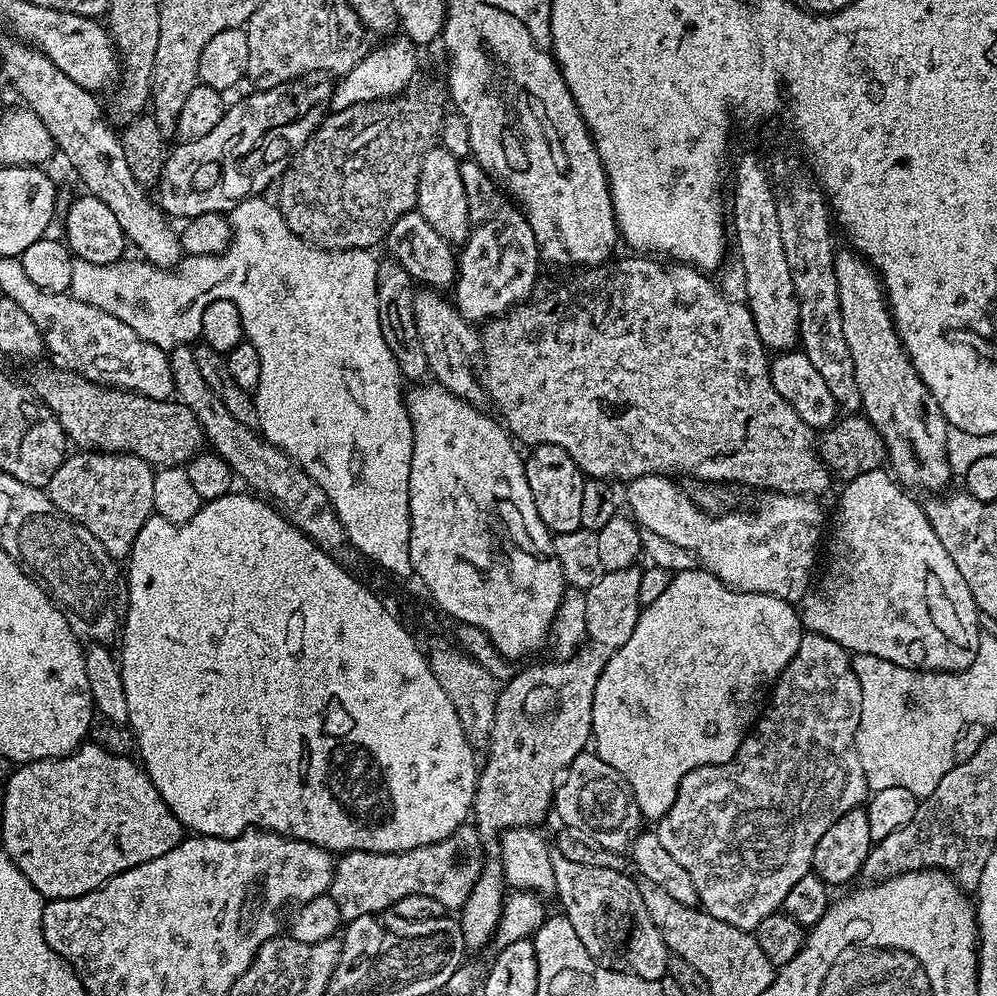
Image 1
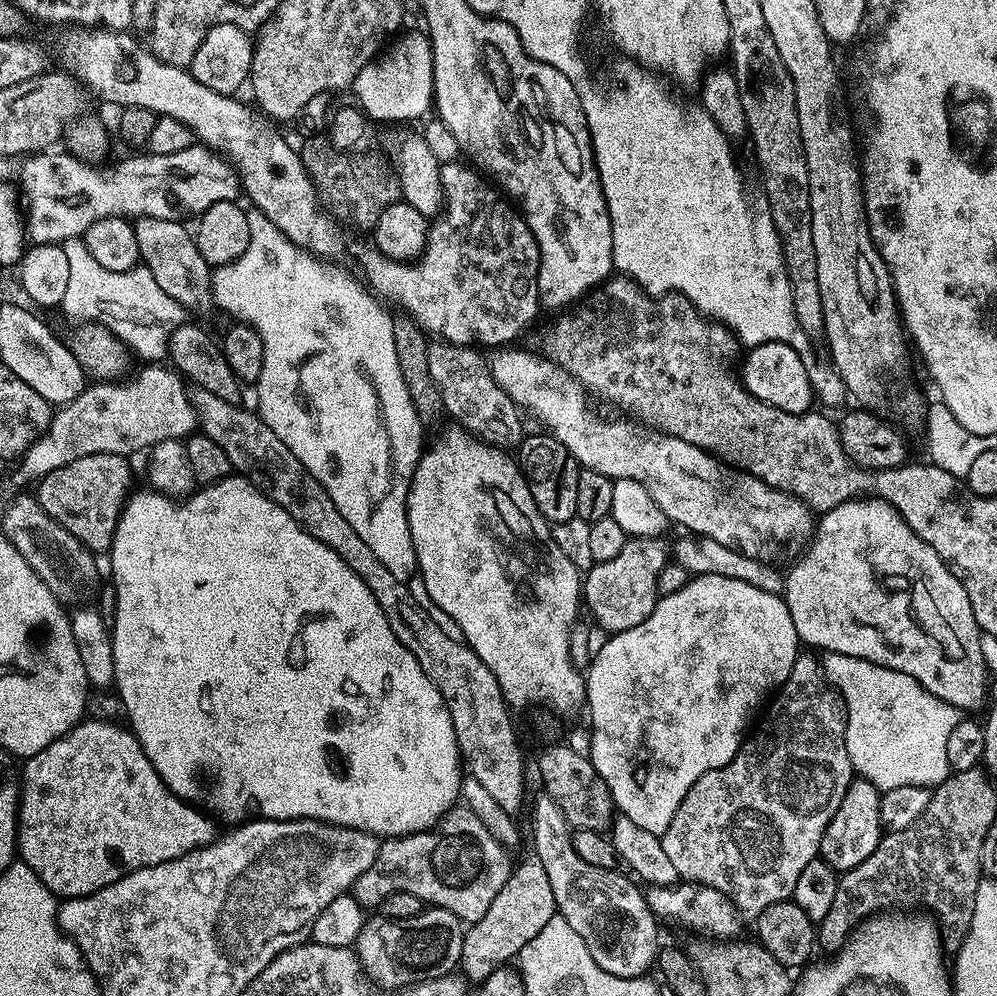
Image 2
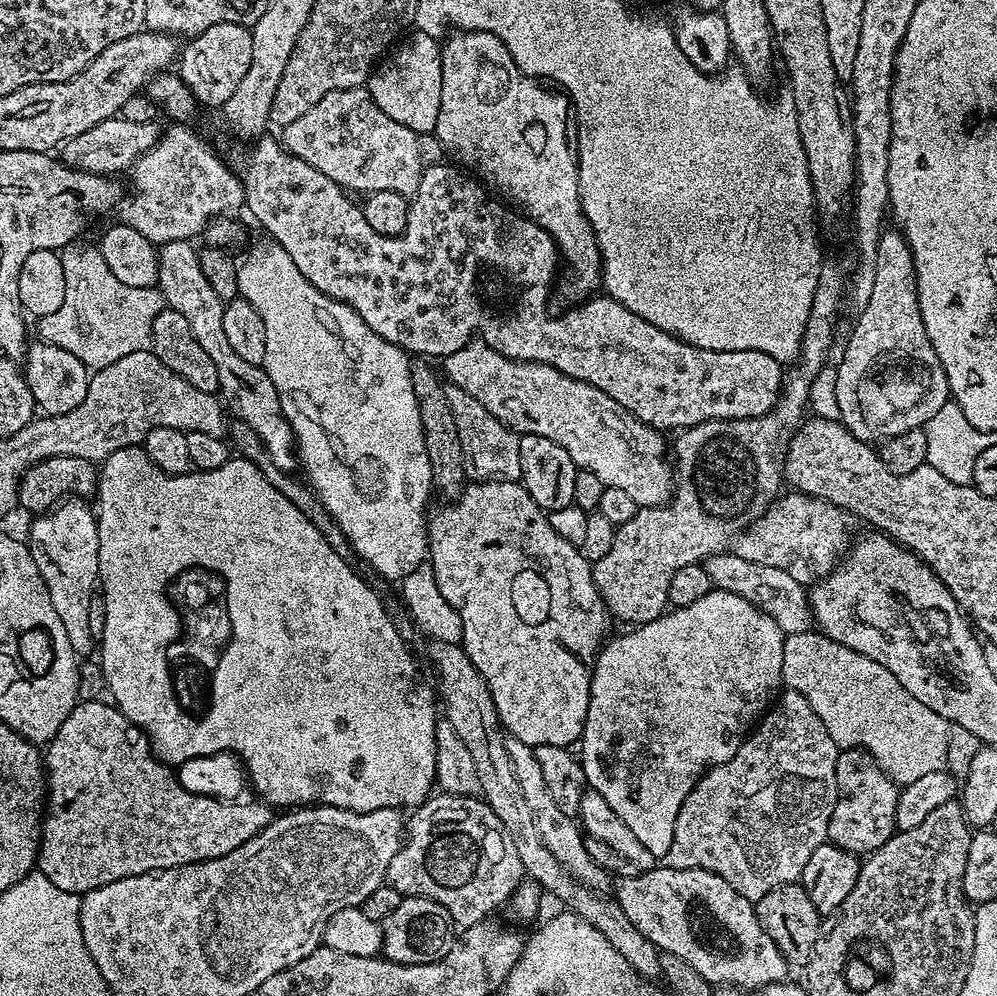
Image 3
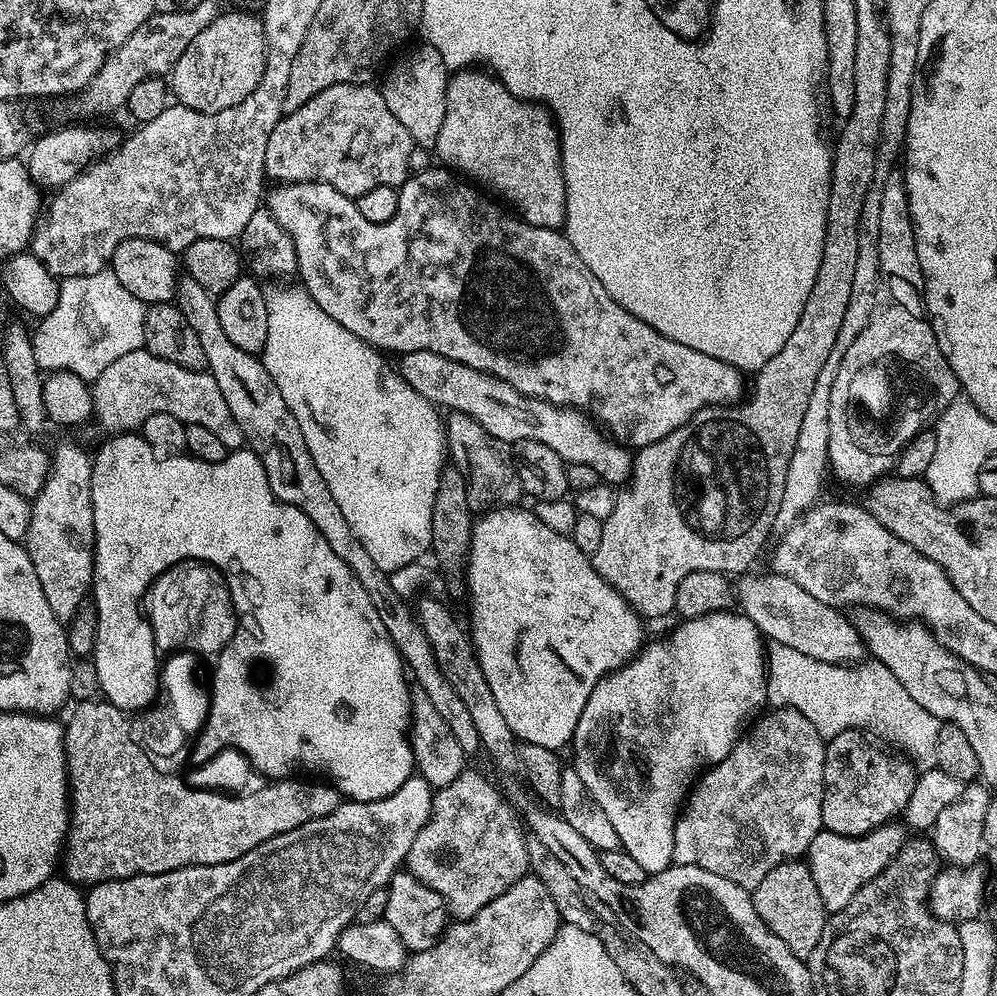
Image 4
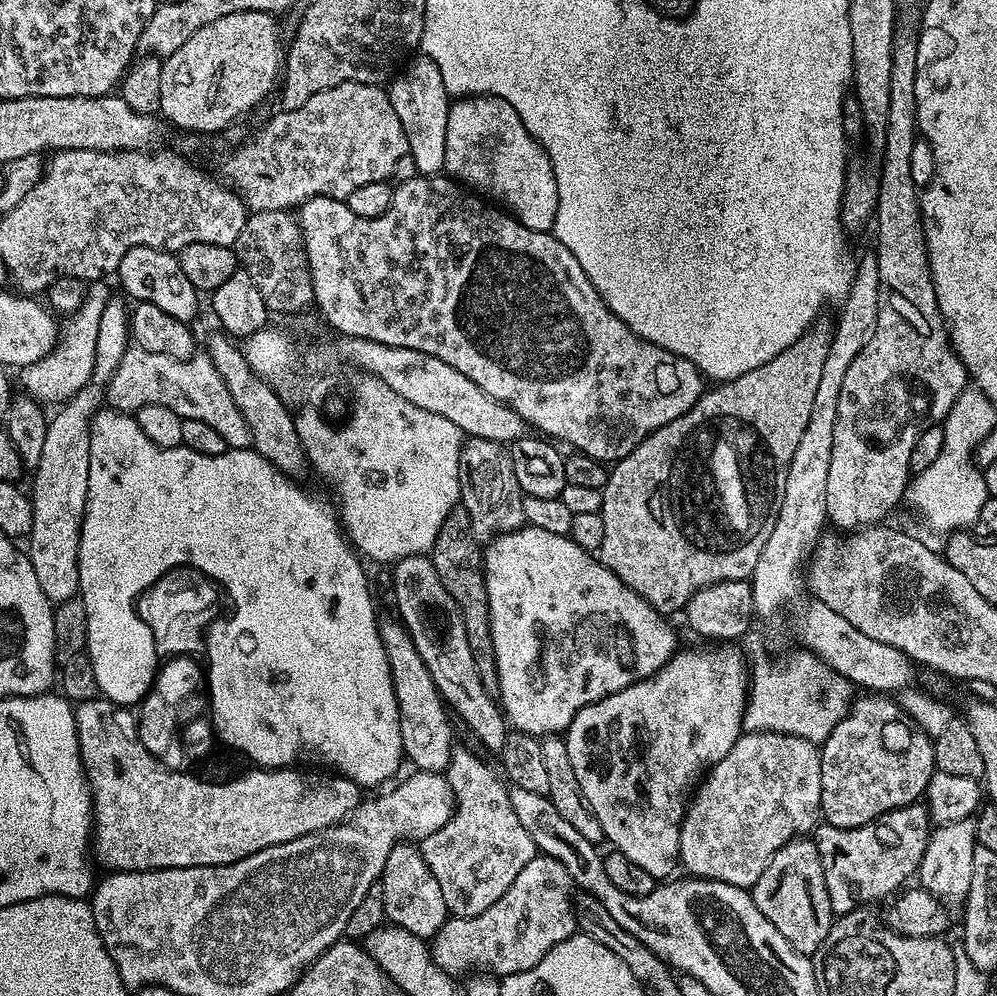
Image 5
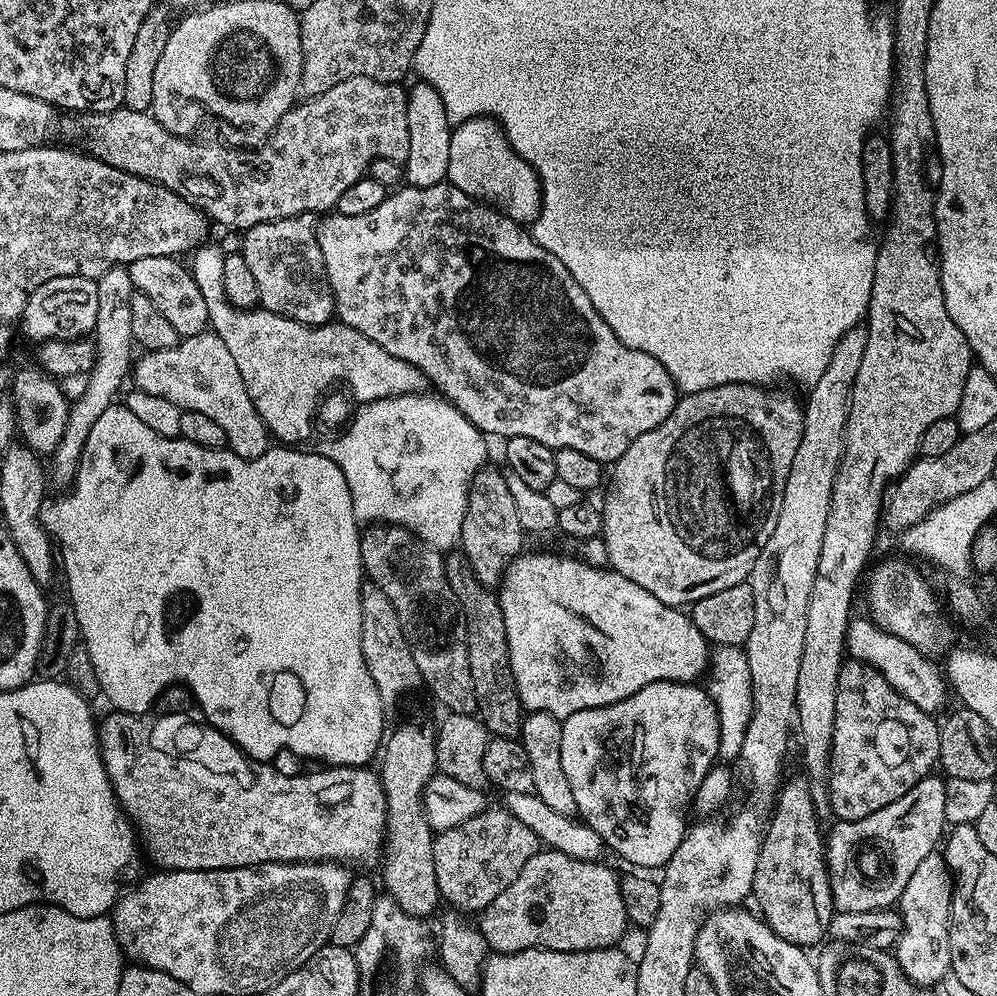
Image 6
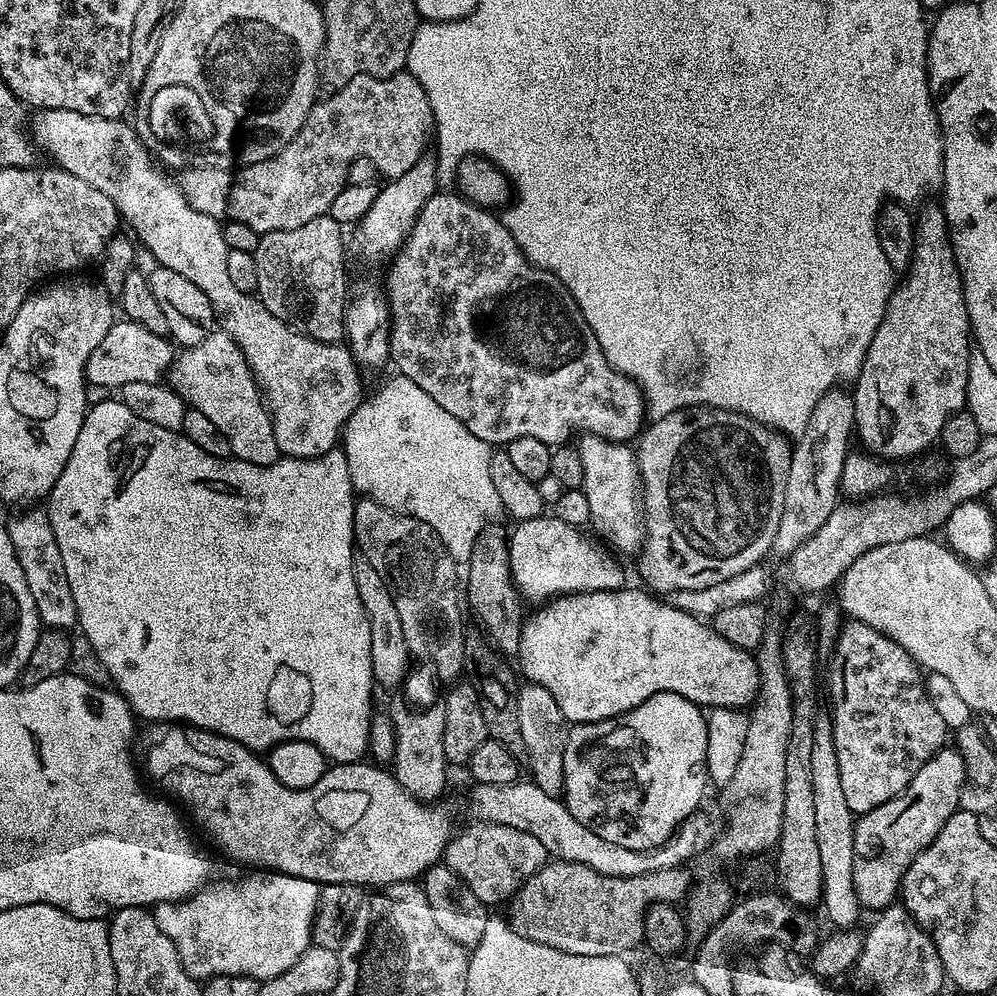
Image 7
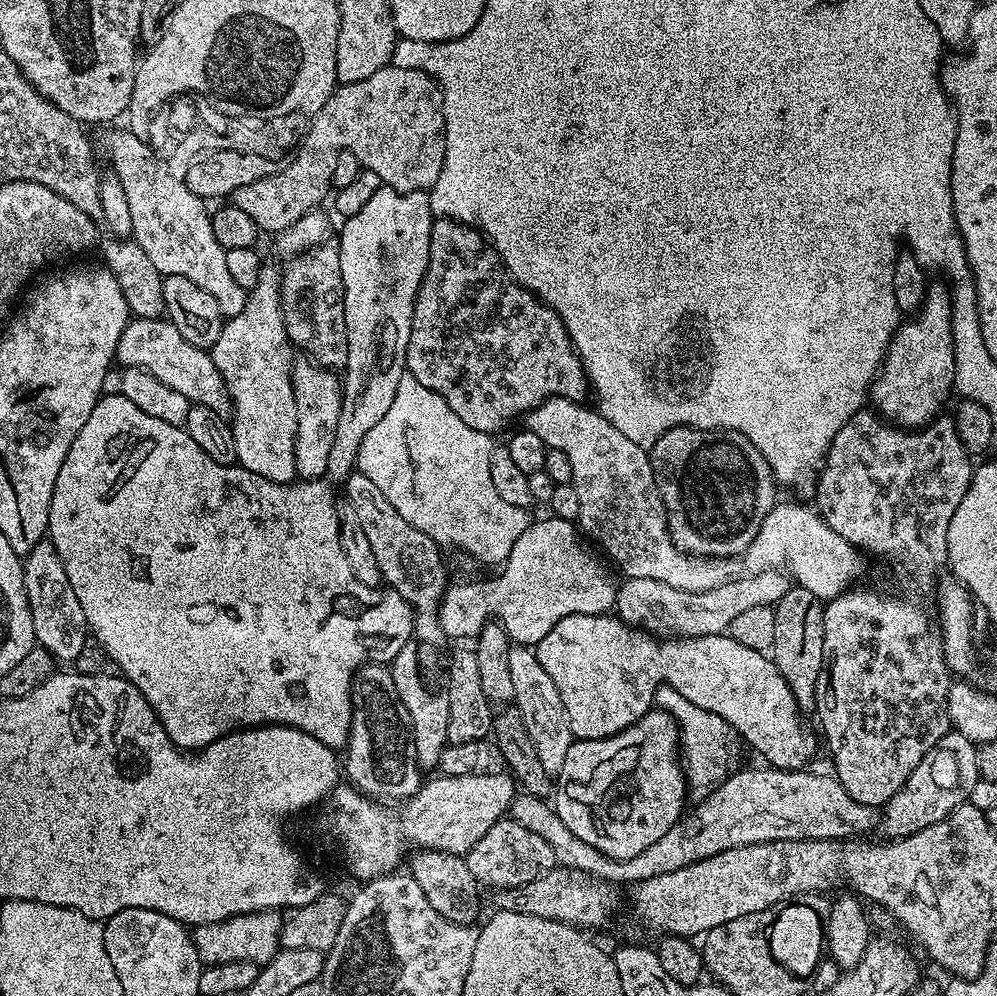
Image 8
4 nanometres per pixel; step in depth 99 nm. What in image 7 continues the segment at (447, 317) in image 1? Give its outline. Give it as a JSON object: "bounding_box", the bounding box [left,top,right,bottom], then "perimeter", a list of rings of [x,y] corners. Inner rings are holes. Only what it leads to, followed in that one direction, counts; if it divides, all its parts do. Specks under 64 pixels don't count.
{"bounding_box":[466,527,522,658],"perimeter":[[[489,527],[481,532],[474,542],[474,550],[466,561],[468,568],[468,596],[466,592],[466,604],[476,615],[476,620],[481,624],[483,635],[489,644],[505,658],[512,658],[520,651],[520,629],[522,627],[522,615],[520,616],[520,604],[522,597],[516,591],[516,584],[512,581],[512,563],[508,546],[510,540],[496,529]]]}

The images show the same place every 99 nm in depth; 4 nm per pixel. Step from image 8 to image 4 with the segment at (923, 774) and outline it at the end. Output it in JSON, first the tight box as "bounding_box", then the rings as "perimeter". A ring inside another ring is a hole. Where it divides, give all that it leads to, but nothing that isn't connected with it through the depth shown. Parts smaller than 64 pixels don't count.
{"bounding_box":[806,822,906,913],"perimeter":[[[889,822],[864,836],[843,836],[821,830],[812,839],[806,853],[806,863],[814,878],[814,886],[818,886],[825,913],[840,912],[850,902],[850,898],[854,898],[854,894],[866,886],[866,882],[882,874],[884,868],[894,862],[906,843],[904,832],[906,828],[903,823]]]}

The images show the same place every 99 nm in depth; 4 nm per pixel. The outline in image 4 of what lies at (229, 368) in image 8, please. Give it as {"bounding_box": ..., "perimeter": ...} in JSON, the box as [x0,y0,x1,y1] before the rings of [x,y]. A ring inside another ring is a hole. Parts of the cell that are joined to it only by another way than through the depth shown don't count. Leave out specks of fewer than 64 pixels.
{"bounding_box":[91,350,245,450],"perimeter":[[[147,350],[122,354],[102,370],[100,377],[91,385],[92,416],[105,428],[105,433],[119,434],[139,429],[150,418],[150,414],[174,414],[185,424],[206,426],[230,450],[245,447],[242,430],[234,422],[230,414],[230,406],[226,406],[226,398],[222,398],[222,390],[218,390],[218,382],[214,382],[212,373],[207,370],[195,372],[182,366],[174,366],[174,362],[166,362]]]}

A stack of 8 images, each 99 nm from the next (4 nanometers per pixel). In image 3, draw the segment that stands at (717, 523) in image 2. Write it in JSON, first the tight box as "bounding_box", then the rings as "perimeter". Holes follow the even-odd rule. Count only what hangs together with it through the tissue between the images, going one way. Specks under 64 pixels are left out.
{"bounding_box":[443,338,850,586],"perimeter":[[[474,338],[462,350],[454,350],[454,354],[443,357],[443,375],[448,384],[457,384],[466,390],[490,414],[494,414],[503,424],[516,429],[521,434],[538,434],[542,438],[550,438],[550,442],[558,442],[570,458],[574,458],[577,469],[598,474],[605,488],[621,488],[630,494],[630,498],[638,506],[659,506],[668,503],[674,492],[674,468],[664,457],[665,433],[658,428],[651,428],[632,412],[627,412],[621,404],[614,402],[610,394],[598,390],[581,380],[562,374],[549,364],[536,364],[533,360],[511,360],[498,350],[494,350],[482,339]],[[795,490],[789,493],[789,496],[784,494],[773,500],[762,515],[749,523],[752,525],[745,532],[743,529],[735,537],[734,550],[746,558],[746,562],[758,562],[758,566],[774,566],[777,570],[786,570],[790,578],[811,586],[821,576],[828,575],[845,555],[850,516],[822,498],[807,496],[805,492]]]}

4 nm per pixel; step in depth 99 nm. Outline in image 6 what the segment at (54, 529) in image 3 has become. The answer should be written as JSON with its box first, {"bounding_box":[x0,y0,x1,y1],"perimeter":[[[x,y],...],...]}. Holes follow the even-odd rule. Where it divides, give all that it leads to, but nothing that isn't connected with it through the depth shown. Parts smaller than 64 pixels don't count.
{"bounding_box":[50,265,135,485],"perimeter":[[[111,265],[106,274],[97,280],[98,313],[92,331],[93,344],[96,347],[96,358],[92,368],[87,373],[87,382],[75,400],[71,401],[68,410],[66,428],[62,439],[50,454],[50,474],[58,484],[71,485],[76,479],[77,466],[80,465],[82,450],[85,449],[86,439],[90,436],[90,429],[98,420],[99,415],[107,410],[117,399],[117,392],[124,380],[129,377],[134,355],[135,340],[131,329],[131,303],[135,288],[125,265]]]}

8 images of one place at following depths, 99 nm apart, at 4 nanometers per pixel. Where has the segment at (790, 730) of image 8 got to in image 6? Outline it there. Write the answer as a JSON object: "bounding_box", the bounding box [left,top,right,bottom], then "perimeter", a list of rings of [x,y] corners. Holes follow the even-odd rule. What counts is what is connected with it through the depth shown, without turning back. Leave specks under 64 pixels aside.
{"bounding_box":[498,552,710,718],"perimeter":[[[528,552],[516,557],[504,571],[504,579],[498,585],[498,599],[502,606],[502,618],[506,622],[506,642],[510,650],[510,670],[514,674],[514,682],[518,686],[520,701],[528,712],[548,712],[557,718],[574,714],[587,708],[605,708],[619,700],[630,698],[630,694],[638,694],[642,686],[650,686],[663,680],[679,680],[681,682],[699,681],[699,676],[709,671],[710,645],[698,626],[694,626],[691,615],[679,608],[658,602],[650,590],[642,590],[638,582],[630,582],[622,574],[613,572],[608,566],[593,566],[583,558],[575,560],[572,556],[555,556],[552,552]]]}

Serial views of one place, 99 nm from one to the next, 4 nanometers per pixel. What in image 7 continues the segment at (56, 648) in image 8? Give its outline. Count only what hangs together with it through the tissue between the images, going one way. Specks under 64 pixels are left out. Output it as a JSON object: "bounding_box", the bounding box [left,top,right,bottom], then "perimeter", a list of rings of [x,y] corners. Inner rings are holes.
{"bounding_box":[7,506,77,630],"perimeter":[[[32,506],[21,511],[17,520],[7,521],[10,542],[14,542],[14,554],[22,565],[22,574],[30,594],[34,597],[34,606],[40,615],[40,623],[45,629],[58,628],[72,630],[77,627],[74,594],[70,590],[70,581],[66,578],[66,566],[62,554],[58,551],[58,541],[54,538],[54,526],[50,526],[47,511],[40,506]]]}

